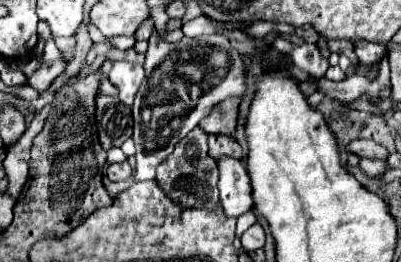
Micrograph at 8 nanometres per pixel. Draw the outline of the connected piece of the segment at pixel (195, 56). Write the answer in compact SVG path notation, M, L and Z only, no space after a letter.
M154 33L148 41L146 53L146 81L140 87L140 97L146 103L146 111L136 111L134 101L134 143L136 143L136 173L134 181L150 181L156 179L156 167L170 157L172 149L178 141L182 141L198 123L200 119L208 117L208 113L228 97L242 97L246 93L246 65L240 53L230 45L228 37L224 35L202 35L196 39L184 37L180 43L166 43L160 33Z

